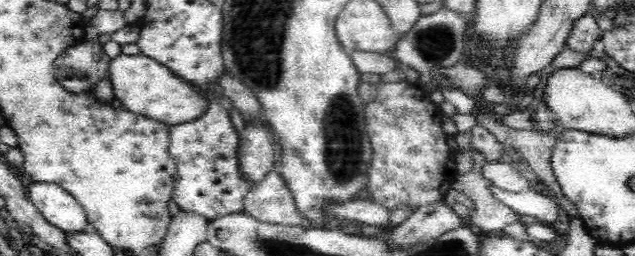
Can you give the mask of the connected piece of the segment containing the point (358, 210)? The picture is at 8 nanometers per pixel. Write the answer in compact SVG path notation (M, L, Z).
M356 199L355 202L347 202L346 205L332 205L332 215L348 221L356 220L359 224L386 225L390 223L390 210L374 202L374 200Z

